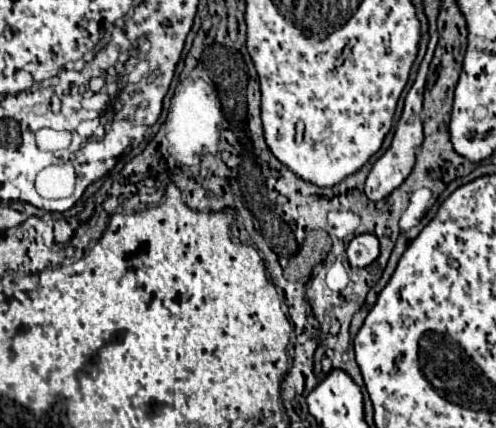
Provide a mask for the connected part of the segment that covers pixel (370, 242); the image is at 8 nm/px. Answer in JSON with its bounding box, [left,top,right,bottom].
[346,235,380,269]

